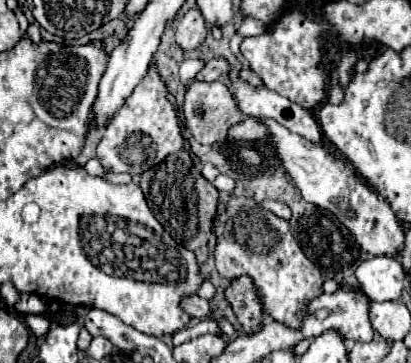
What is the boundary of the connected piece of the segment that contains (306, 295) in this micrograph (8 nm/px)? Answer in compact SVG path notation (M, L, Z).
M231 193L223 213L213 219L213 231L217 235L215 265L219 275L229 281L243 275L251 277L263 311L287 327L299 327L307 303L323 293L323 277L293 239L289 223L263 209L253 197Z

